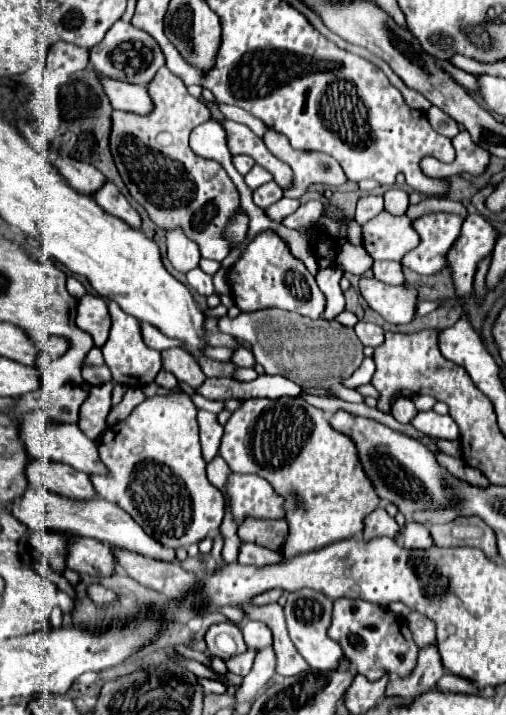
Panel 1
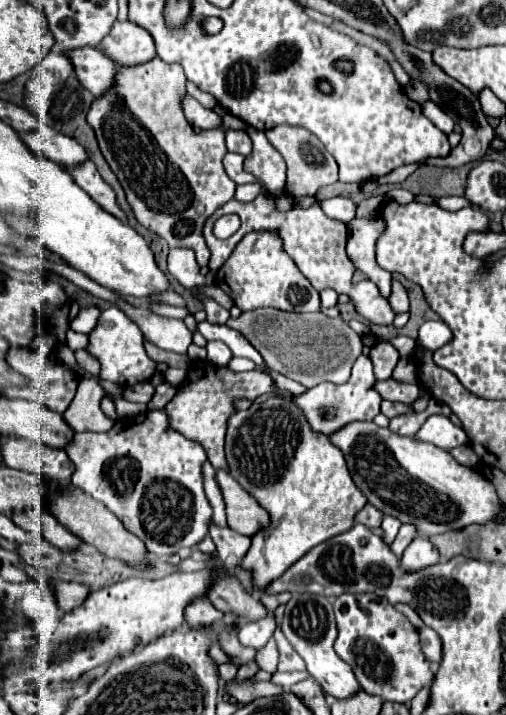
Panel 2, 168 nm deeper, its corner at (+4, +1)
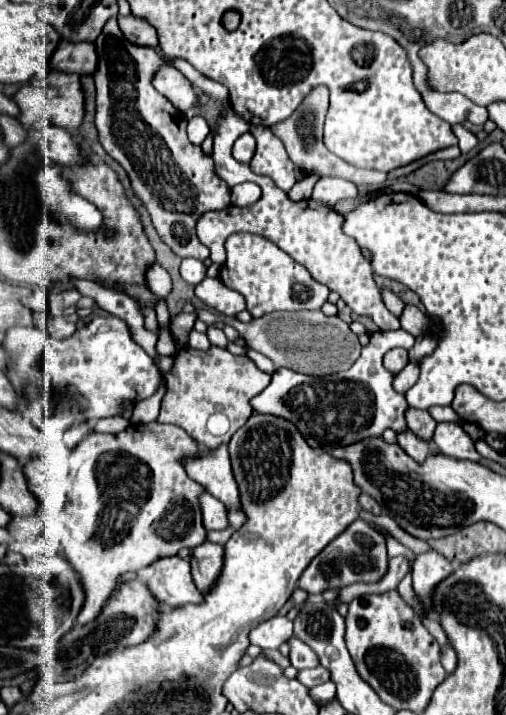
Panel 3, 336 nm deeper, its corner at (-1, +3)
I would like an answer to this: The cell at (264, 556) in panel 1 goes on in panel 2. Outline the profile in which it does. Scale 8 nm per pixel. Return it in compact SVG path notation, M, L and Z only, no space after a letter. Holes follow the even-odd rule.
M210 521L208 529L210 529L210 537L216 543L218 557L228 567L232 567L234 561L240 561L246 555L246 551L250 549L250 537L240 535L240 533L232 531L230 527L218 527L214 521Z

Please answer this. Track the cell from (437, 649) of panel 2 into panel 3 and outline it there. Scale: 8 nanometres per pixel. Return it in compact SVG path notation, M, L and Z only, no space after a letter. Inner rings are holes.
M443 645L443 647L441 647L441 663L443 663L443 667L445 667L447 673L451 673L451 671L455 669L455 665L457 665L457 655L455 655L455 651L453 651L451 645Z

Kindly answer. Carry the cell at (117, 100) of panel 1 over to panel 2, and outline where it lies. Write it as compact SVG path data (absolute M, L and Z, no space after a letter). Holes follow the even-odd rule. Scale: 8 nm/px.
M80 47L76 51L64 51L70 59L80 83L96 97L100 97L114 83L114 63L96 47Z

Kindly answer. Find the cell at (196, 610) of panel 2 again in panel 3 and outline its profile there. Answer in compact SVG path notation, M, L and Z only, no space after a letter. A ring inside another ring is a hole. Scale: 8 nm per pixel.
M179 555L157 559L153 563L153 575L147 585L149 585L151 593L155 593L155 597L161 601L161 605L167 605L167 607L181 607L187 603L203 603L203 595L197 591L195 581L191 577L189 559L181 559Z

